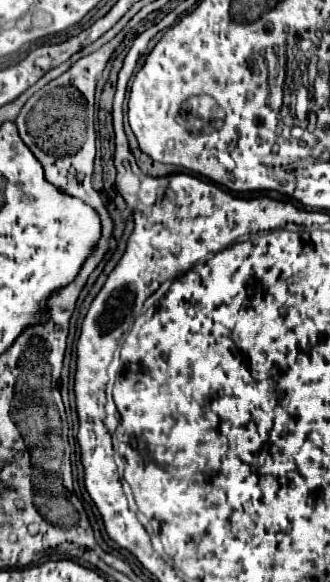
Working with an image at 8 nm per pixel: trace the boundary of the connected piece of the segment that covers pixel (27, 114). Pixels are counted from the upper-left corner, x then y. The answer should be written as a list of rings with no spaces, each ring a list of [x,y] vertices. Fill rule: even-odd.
[[[116,35],[96,53],[78,59],[64,75],[50,81],[46,87],[36,91],[28,103],[22,107],[20,115],[16,117],[16,127],[20,131],[22,141],[28,149],[36,155],[36,159],[46,169],[46,179],[60,187],[62,191],[80,197],[88,205],[92,205],[102,223],[110,225],[112,217],[102,201],[100,193],[92,187],[92,171],[94,171],[94,155],[96,155],[96,127],[94,127],[94,89],[98,75],[104,71],[106,63],[110,61],[114,49],[122,43],[122,35]],[[82,175],[82,181],[76,177]]]

